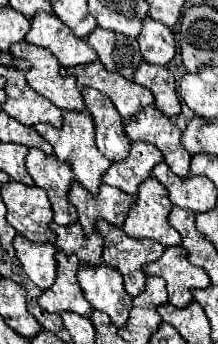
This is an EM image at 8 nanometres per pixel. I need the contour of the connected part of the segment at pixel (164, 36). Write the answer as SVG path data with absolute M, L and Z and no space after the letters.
M151 17L145 19L145 27L139 35L139 47L143 59L151 65L169 65L175 57L175 37L173 31Z

